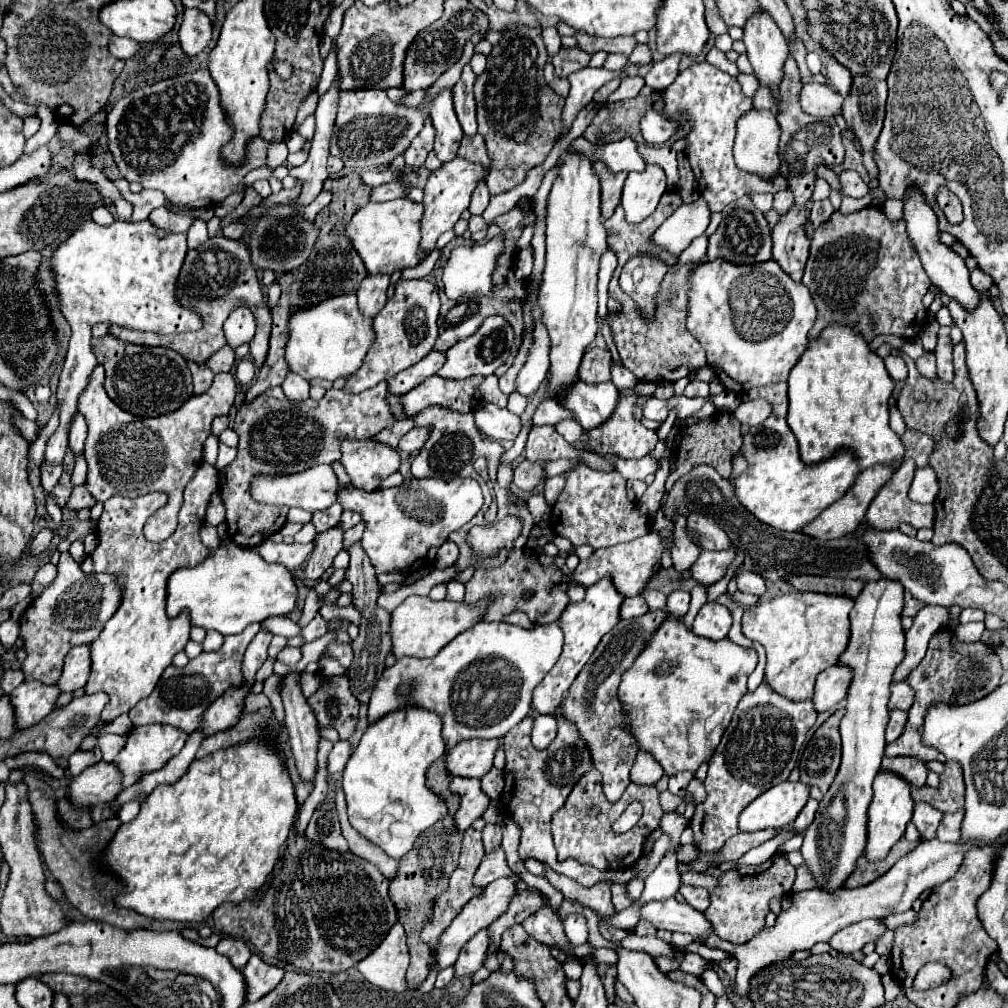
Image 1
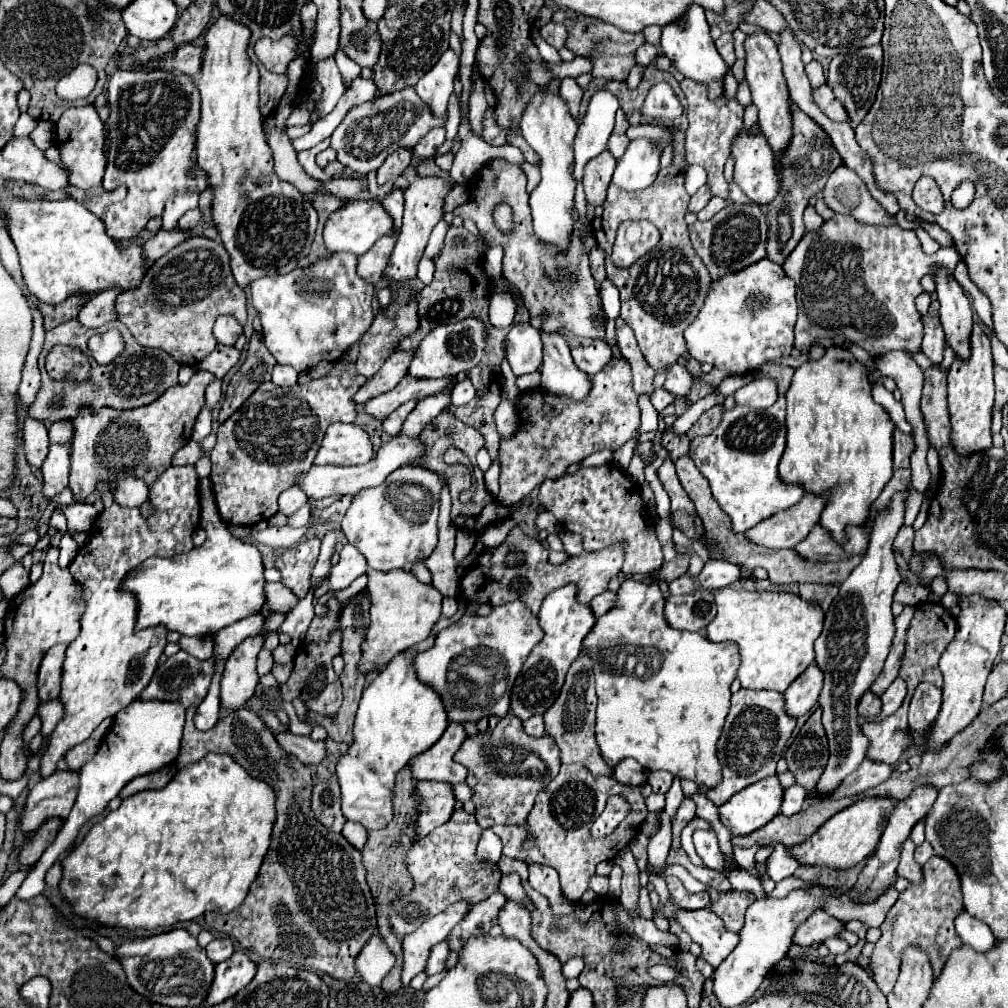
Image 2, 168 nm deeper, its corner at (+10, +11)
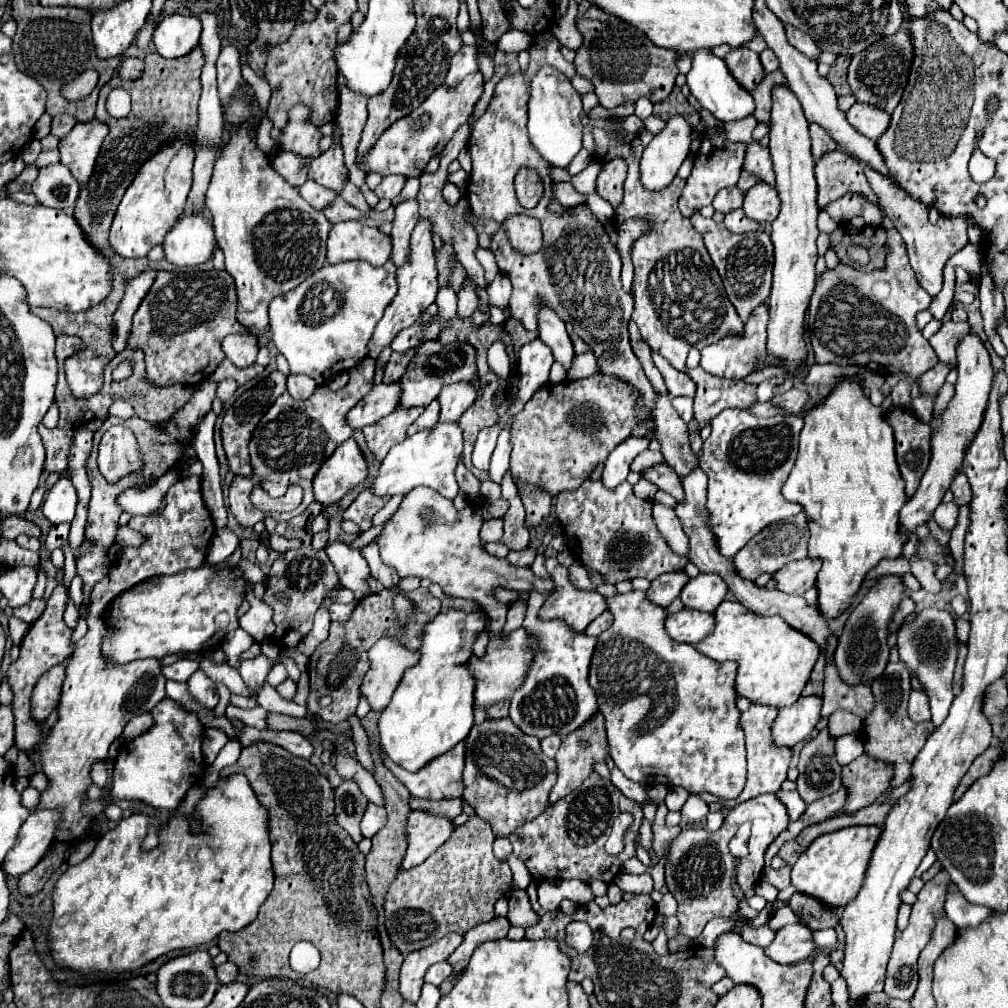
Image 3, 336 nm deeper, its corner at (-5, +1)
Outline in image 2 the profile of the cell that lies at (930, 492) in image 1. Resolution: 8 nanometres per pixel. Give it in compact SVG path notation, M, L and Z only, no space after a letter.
M910 488L910 490L912 490L912 494L908 496L908 510L906 510L906 524L908 526L912 526L912 522L916 520L920 506L922 506L922 500L924 500L924 496L918 490L914 490L914 488Z

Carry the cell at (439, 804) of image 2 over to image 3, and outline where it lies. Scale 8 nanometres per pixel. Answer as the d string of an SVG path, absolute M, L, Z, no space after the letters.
M413 810L407 820L409 848L401 868L407 870L425 862L437 848L443 846L443 842L447 842L447 838L453 832L455 832L453 820L425 810Z

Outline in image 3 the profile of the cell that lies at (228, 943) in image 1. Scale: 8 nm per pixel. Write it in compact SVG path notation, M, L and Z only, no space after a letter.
M225 962L221 966L217 966L217 978L221 984L227 984L227 982L233 982L239 974L239 968L235 968L235 964L231 962Z

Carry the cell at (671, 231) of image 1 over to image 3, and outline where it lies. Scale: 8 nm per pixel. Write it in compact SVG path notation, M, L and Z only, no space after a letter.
M733 186L733 188L723 188L721 192L717 192L717 196L715 196L715 200L713 200L713 208L715 208L715 212L727 214L727 212L731 212L731 210L735 210L735 208L741 208L743 196L745 196L745 194L743 194L737 186Z

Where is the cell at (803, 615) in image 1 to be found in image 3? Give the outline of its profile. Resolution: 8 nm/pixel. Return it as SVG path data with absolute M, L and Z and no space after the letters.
M725 600L715 610L717 624L713 634L697 644L697 650L717 662L735 660L739 664L735 688L739 696L749 698L755 704L767 704L785 708L801 698L805 684L819 658L819 644L791 628L779 616L755 616L747 612L743 604Z

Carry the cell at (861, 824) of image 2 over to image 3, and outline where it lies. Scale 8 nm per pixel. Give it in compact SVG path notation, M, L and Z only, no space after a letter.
M851 826L819 836L815 844L811 844L795 862L791 884L799 892L819 898L829 908L847 906L847 902L851 902L863 886L863 876L867 872L867 864L871 862L871 848L875 848L879 832L879 826Z

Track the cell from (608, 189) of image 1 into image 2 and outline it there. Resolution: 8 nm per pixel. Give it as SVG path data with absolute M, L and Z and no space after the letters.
M604 150L596 158L592 158L584 168L584 190L586 202L592 206L600 206L606 198L608 184L612 180L612 172L616 166L616 158Z

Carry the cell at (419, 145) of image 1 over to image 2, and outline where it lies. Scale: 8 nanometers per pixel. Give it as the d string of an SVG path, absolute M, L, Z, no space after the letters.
M396 150L392 152L384 164L376 170L376 180L378 180L378 186L386 184L386 182L394 182L412 162L412 150Z

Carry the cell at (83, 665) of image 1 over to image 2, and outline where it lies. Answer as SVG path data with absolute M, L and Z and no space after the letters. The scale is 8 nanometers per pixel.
M64 644L62 646L52 646L40 662L40 670L38 670L38 698L40 698L40 704L58 698L60 666L64 662L64 650L66 650Z

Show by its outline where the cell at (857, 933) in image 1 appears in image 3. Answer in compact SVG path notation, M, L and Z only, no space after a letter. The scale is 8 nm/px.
M787 924L781 928L769 948L765 948L767 956L771 956L779 964L795 964L799 960L807 960L815 956L819 946L813 942L813 930L803 928L803 924Z

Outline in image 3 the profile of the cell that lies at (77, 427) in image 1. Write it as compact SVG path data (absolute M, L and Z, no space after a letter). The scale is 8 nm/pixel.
M61 476L57 484L47 492L43 502L43 514L51 524L71 522L77 508L77 490L67 476Z

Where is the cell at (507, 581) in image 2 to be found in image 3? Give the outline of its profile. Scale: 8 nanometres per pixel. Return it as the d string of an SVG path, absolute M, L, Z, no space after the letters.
M547 558L545 566L549 574L553 576L555 590L549 594L545 604L541 606L539 618L553 620L561 618L569 626L573 626L575 632L583 632L589 622L593 622L603 610L607 608L607 598L599 592L585 592L579 590L569 580L569 570L563 568L557 558Z

